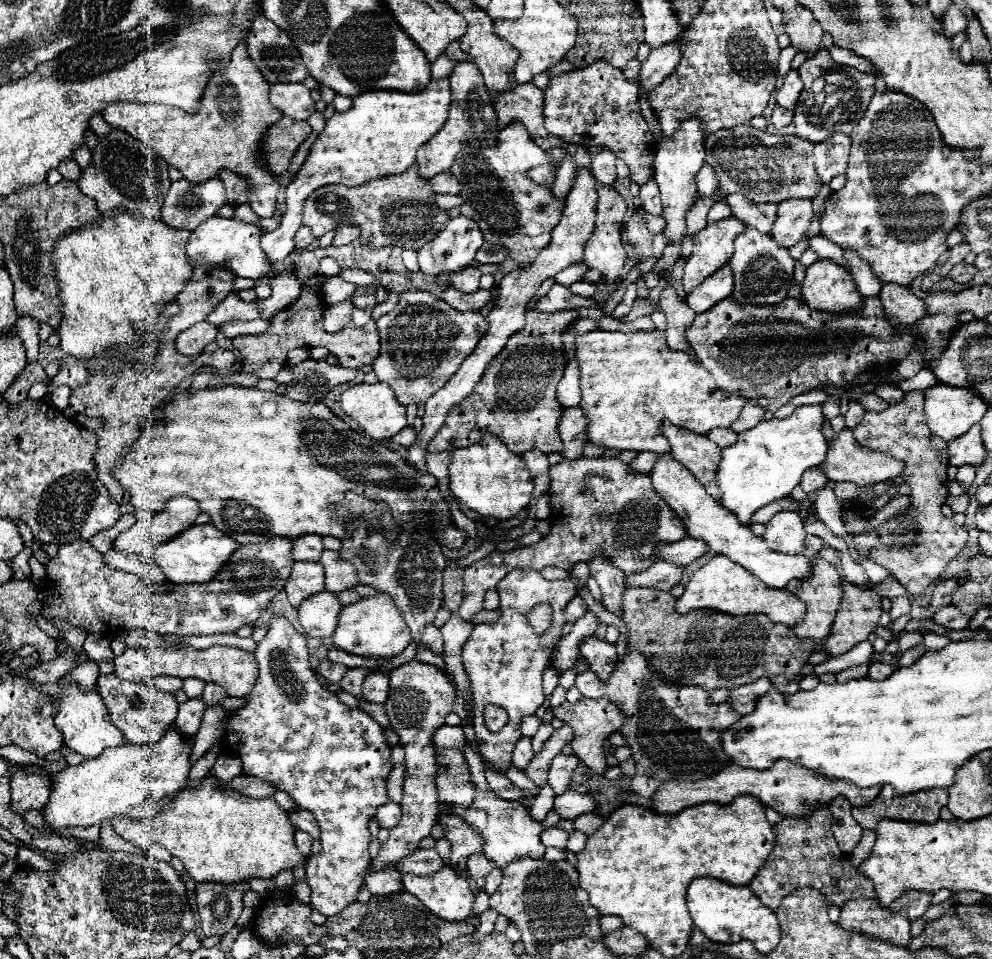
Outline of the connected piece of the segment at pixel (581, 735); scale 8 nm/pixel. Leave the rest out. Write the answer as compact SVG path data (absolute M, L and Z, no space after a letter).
M583 698L583 700L577 702L577 704L565 702L563 706L555 708L553 714L575 730L575 738L573 738L573 742L571 742L573 754L575 754L581 762L585 762L593 772L605 774L605 770L607 770L609 764L607 764L607 754L605 754L603 744L605 744L605 740L607 740L613 732L617 732L617 730L621 728L621 724L623 724L623 722L621 722L623 714L619 712L619 708L617 708L615 704L611 704L611 702L607 702L605 698L599 698L599 700Z

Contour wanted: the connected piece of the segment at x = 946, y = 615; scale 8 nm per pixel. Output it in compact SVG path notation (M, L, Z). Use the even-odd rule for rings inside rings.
M949 604L949 606L941 608L941 610L935 614L933 620L935 620L939 626L943 626L943 628L963 630L963 628L967 628L967 624L969 624L971 618L973 618L971 614L965 614L965 612L961 612L957 606Z

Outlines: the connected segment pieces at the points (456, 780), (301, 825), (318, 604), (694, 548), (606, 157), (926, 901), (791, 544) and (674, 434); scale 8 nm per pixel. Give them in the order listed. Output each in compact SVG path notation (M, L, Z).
M441 750L437 754L437 802L441 806L471 806L475 784L463 750Z
M293 810L293 812L289 812L289 818L297 830L305 830L313 840L319 838L317 820L313 818L313 814L309 810Z
M325 590L321 594L315 594L313 598L307 598L299 606L299 622L305 628L307 636L329 638L339 624L341 608L343 604L339 602L337 594Z
M683 538L681 542L673 542L669 546L661 546L659 558L673 562L673 564L681 564L687 566L691 562L695 562L697 558L701 558L703 554L707 554L709 546L705 546L705 542L697 540L697 538Z
M601 150L599 154L593 156L591 164L593 176L603 182L603 184L613 184L615 182L615 156L611 150Z
M921 891L905 892L901 898L894 901L889 909L893 912L905 910L911 921L922 917L931 904L933 894Z
M797 512L775 514L765 526L763 538L771 550L783 554L803 554L813 558L823 550L823 540L805 532Z
M663 422L663 434L671 444L671 456L681 462L719 502L721 492L717 488L717 470L721 462L721 448L711 442L707 436L693 434L685 428L677 428L669 422Z

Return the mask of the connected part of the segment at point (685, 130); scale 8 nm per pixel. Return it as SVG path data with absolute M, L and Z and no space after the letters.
M687 118L673 136L665 136L661 134L657 148L655 148L655 182L661 190L661 200L663 200L663 208L665 214L663 218L667 220L667 228L665 228L665 236L673 242L665 248L665 254L661 260L657 260L655 270L671 270L677 264L677 256L681 250L681 242L683 236L687 232L685 226L685 214L687 210L695 204L697 200L697 186L695 186L695 176L701 170L701 166L705 164L705 134L701 130L701 122L699 118Z

